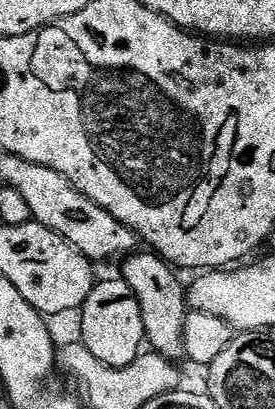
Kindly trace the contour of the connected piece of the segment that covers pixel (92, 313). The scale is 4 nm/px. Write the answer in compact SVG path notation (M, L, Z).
M116 278L116 280L99 279L95 283L92 294L88 294L88 298L82 304L81 316L82 336L80 336L80 343L93 356L100 358L100 362L104 362L104 366L123 368L136 362L136 358L142 355L146 336L144 321L141 318L140 302L122 278Z

